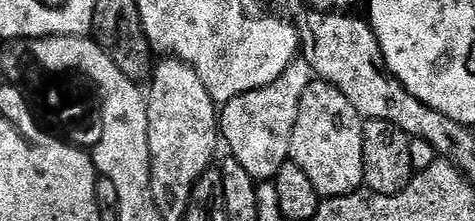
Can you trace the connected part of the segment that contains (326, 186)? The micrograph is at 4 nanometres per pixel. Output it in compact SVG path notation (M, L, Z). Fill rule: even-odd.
M314 81L302 93L298 121L290 137L289 160L310 177L321 197L333 199L339 195L359 192L364 181L364 124L358 110L328 83Z

